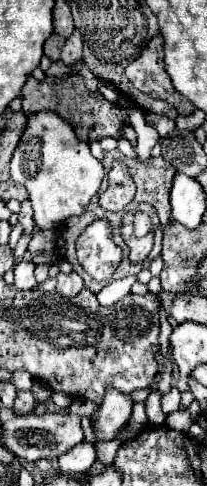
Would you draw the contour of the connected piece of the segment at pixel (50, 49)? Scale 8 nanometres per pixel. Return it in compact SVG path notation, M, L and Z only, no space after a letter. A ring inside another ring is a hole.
M52 34L46 42L44 42L44 54L50 60L58 60L60 58L60 46L64 44L64 38L60 38L58 34Z

